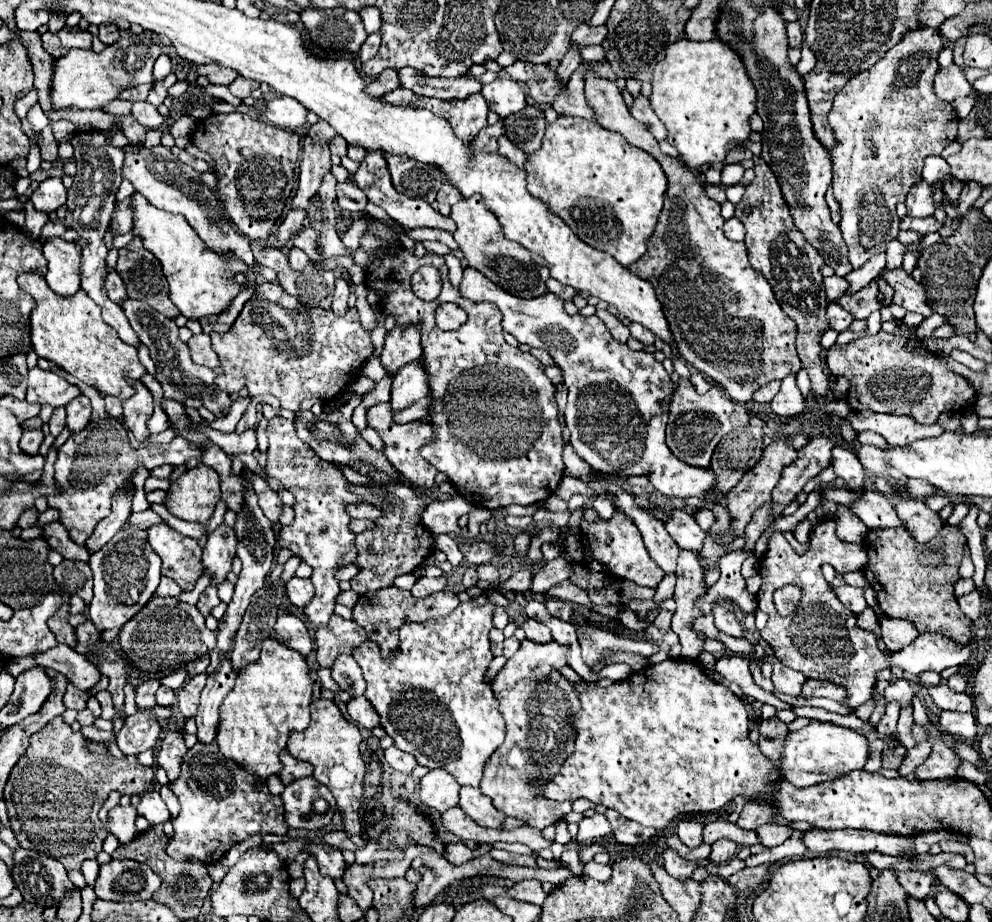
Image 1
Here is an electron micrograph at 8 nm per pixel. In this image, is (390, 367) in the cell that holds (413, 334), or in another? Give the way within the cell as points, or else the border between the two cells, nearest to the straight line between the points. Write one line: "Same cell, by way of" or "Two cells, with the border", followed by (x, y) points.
Same cell, by way of (407, 357)

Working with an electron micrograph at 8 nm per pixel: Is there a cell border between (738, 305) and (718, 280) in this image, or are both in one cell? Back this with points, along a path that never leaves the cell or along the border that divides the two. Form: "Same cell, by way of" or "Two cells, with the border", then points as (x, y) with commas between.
Same cell, by way of (729, 294)

